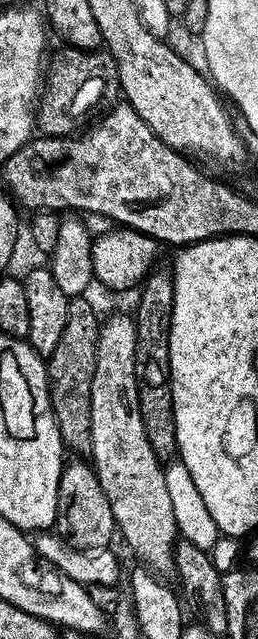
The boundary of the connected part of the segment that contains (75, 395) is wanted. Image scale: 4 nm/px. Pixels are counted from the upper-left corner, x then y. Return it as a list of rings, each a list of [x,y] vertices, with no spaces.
[[[75,296],[68,301],[67,319],[61,332],[61,340],[57,340],[55,350],[49,355],[46,363],[49,389],[51,392],[51,411],[55,413],[55,423],[59,435],[63,438],[63,445],[68,451],[76,450],[77,453],[86,455],[91,449],[91,385],[95,371],[95,352],[99,343],[99,328],[101,318],[95,315],[93,307],[87,303],[83,296]]]

